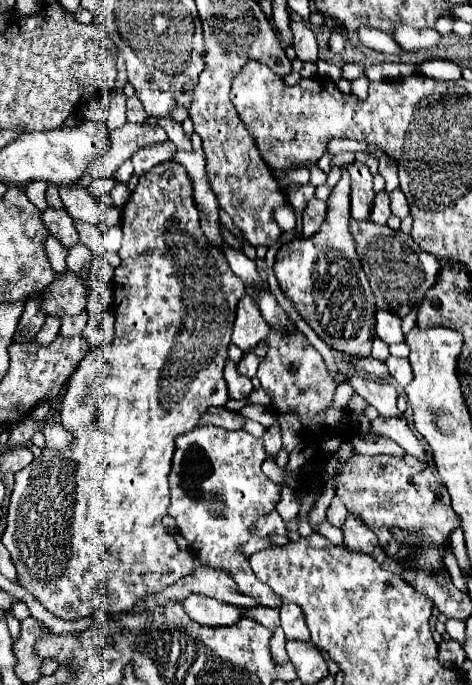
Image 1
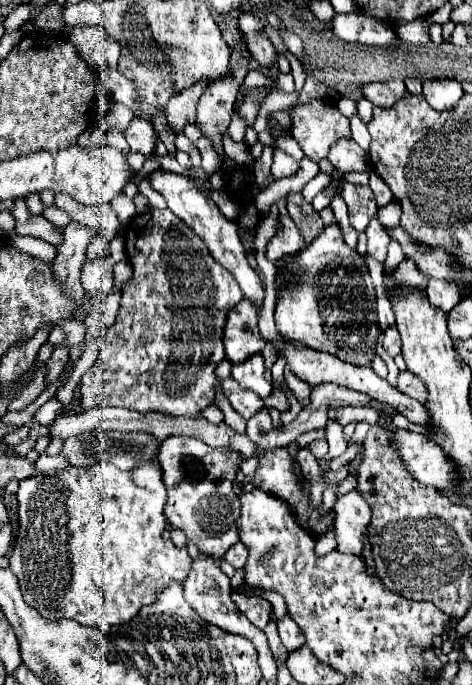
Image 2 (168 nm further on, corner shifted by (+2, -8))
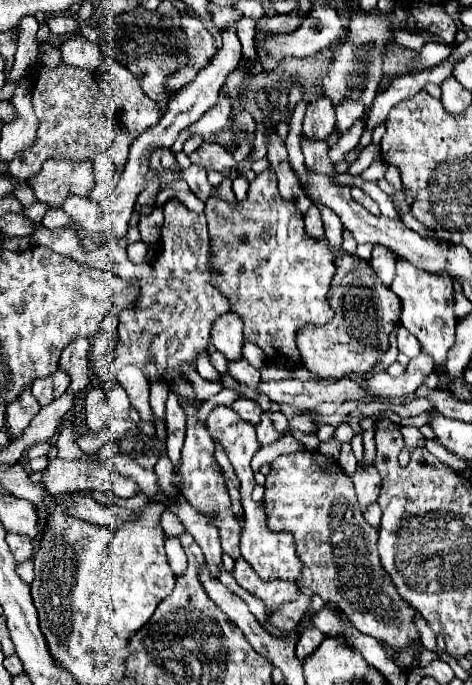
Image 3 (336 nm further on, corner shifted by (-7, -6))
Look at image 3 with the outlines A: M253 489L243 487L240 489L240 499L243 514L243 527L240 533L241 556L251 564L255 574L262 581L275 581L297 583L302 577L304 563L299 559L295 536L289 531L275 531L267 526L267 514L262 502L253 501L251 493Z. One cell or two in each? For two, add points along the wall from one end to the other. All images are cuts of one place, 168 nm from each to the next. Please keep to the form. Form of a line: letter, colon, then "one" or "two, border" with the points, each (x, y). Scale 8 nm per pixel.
A: one

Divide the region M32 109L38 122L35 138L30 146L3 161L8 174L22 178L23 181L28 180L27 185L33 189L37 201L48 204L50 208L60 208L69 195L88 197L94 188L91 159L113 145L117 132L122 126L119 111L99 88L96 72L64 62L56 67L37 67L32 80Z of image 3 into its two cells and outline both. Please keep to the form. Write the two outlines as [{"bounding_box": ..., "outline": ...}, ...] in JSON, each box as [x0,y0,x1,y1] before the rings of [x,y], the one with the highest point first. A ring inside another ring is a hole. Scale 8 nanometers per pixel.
[{"bounding_box":[3,63,122,181],"outline":[[[59,63],[56,67],[39,66],[32,80],[32,109],[36,115],[36,134],[30,146],[27,146],[12,158],[3,161],[8,174],[22,178],[23,181],[34,177],[41,170],[45,161],[50,159],[64,159],[66,161],[91,160],[97,153],[107,151],[117,132],[122,126],[119,111],[112,104],[111,99],[103,94],[96,81],[96,72],[82,67],[71,66],[68,63]]]},{"bounding_box":[28,159,94,208],"outline":[[[50,159],[43,163],[41,170],[34,177],[28,179],[28,186],[33,189],[38,202],[46,203],[50,208],[60,208],[69,195],[88,197],[94,188],[94,173],[92,161],[66,161],[64,159]]]}]

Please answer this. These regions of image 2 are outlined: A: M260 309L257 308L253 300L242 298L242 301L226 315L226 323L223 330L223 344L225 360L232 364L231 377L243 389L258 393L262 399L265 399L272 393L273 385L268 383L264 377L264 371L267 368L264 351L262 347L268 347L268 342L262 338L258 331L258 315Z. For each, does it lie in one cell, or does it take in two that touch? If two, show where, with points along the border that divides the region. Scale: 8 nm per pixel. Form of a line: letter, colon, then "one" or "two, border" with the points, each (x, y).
A: two, border (261, 354), (251, 354), (242, 362), (232, 364)

